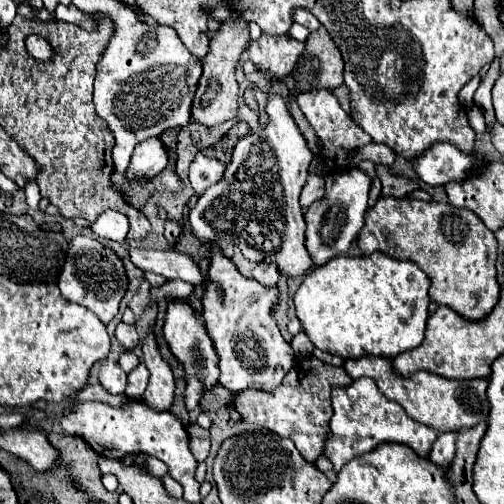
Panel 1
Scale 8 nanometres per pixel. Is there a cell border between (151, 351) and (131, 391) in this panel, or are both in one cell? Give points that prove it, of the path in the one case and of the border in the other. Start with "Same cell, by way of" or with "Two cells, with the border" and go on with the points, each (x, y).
Two cells, with the border (142, 400), (142, 396), (145, 394), (145, 391), (147, 390), (150, 381), (149, 369), (147, 369), (145, 363)

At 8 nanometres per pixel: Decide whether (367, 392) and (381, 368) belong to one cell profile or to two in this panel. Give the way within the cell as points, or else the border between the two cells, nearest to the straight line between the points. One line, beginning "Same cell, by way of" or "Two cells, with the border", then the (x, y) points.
Two cells, with the border (354, 380), (370, 377), (375, 381), (381, 393), (387, 399), (399, 403), (415, 420)

